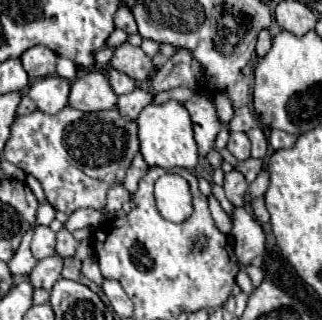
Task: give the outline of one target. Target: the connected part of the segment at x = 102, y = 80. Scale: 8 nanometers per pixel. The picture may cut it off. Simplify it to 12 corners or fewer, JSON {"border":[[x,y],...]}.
{"border":[[98,71],[76,77],[68,103],[78,111],[114,109],[118,97]]}

